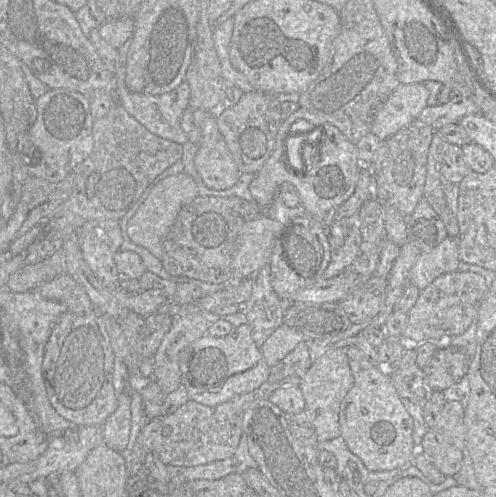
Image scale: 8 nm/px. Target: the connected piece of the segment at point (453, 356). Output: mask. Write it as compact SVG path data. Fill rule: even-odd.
M453 346L437 348L423 367L425 382L430 391L445 391L465 377L470 358Z

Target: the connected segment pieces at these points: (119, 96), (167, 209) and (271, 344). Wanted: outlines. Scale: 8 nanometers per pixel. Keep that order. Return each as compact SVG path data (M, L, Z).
M131 37L118 49L119 61L115 72L115 97L124 109L151 133L173 142L184 144L188 141L187 135L182 129L181 118L189 107L189 84L186 81L180 83L174 90L159 94L141 94L130 91L125 83L125 68L127 53L132 42Z
M180 172L158 182L140 205L127 225L128 237L137 245L148 249L155 257L161 258L163 242L181 208L191 202L198 194L194 179Z
M282 324L268 337L260 347L260 351L271 368L283 360L303 340L304 337L300 332Z

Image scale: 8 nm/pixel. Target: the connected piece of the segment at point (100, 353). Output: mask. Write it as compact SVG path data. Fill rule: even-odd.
M64 312L51 330L42 363L47 397L55 411L73 426L101 426L118 405L112 384L114 360L105 323L97 312L85 316Z

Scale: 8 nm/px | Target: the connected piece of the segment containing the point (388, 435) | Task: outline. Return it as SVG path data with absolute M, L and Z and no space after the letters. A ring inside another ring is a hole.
M356 346L348 347L346 352L353 376L353 386L340 405L341 437L348 449L361 459L368 470L378 472L403 469L412 463L414 455L418 452L413 440L413 418L404 407L385 367L370 363Z

